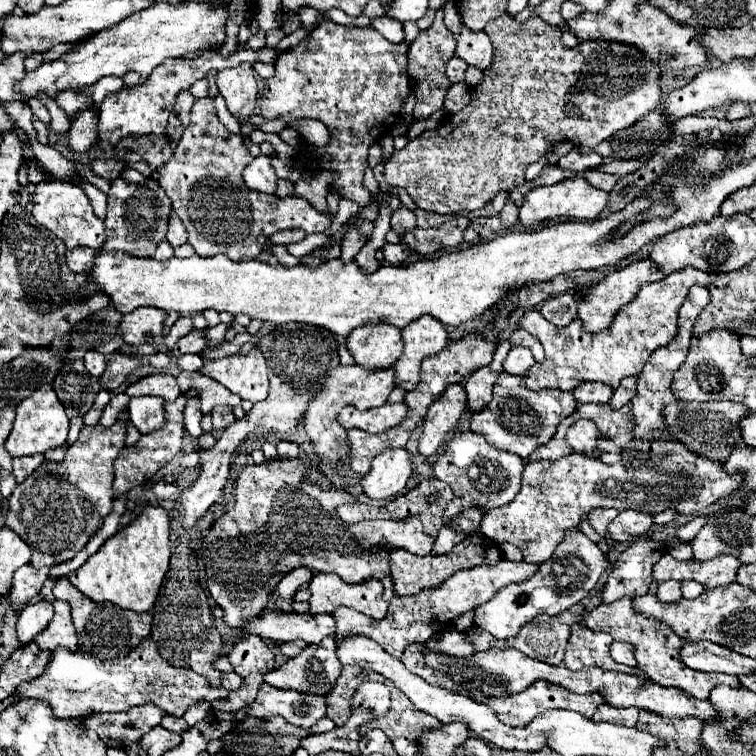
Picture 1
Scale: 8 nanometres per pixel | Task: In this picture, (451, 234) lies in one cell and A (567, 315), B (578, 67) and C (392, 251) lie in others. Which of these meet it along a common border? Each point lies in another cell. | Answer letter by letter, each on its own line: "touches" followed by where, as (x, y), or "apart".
A: apart
B: touches (456, 214)
C: touches (407, 246)

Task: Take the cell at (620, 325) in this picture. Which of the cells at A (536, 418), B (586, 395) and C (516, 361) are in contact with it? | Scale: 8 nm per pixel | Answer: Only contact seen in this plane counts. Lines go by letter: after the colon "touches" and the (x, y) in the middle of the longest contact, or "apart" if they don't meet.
A: touches (542, 389)
B: touches (594, 381)
C: touches (528, 368)

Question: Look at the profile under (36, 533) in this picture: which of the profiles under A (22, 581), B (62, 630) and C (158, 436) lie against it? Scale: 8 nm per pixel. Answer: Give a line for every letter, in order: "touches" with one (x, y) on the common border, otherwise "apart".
A: touches (37, 567)
B: apart
C: touches (113, 472)

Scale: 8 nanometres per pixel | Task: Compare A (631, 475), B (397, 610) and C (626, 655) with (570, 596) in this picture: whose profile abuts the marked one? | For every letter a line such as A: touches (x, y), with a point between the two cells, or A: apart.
A: touches (557, 545)
B: touches (507, 585)
C: apart

